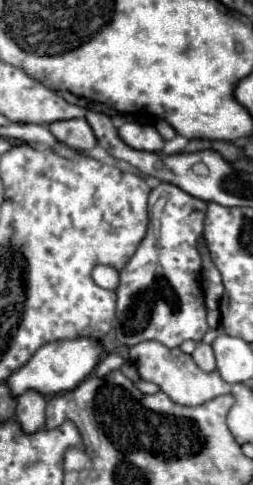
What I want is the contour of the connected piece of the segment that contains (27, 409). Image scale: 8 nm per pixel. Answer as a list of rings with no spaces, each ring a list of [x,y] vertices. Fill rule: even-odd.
[[[26,391],[16,403],[16,421],[26,435],[32,435],[44,427],[46,399],[36,391]]]

